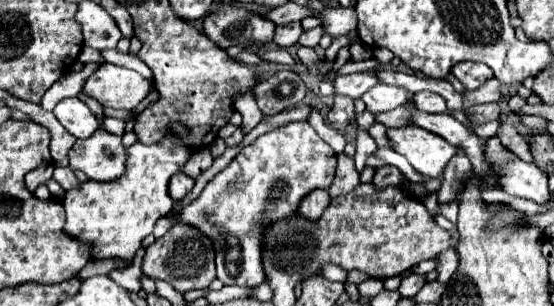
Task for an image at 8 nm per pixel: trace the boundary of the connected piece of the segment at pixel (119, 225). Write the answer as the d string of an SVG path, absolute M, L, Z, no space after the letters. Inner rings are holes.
M175 136L165 138L165 142L157 146L141 146L141 142L127 148L127 170L125 176L111 182L85 182L81 188L69 190L63 200L63 208L67 214L67 222L63 226L65 234L91 244L91 260L117 258L131 266L135 252L141 248L145 236L153 232L153 226L159 218L171 212L173 200L167 194L169 178L181 172L183 164L189 160L191 150L181 146Z

